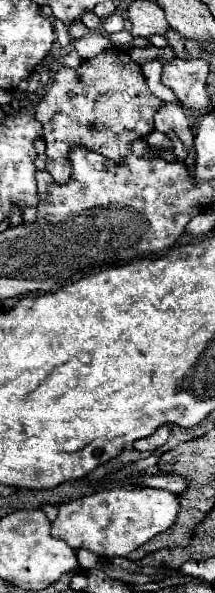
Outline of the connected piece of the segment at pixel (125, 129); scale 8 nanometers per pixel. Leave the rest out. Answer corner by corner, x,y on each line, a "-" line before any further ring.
111,48
91,60
83,60
79,68
61,66
37,106
35,118
43,124
43,142
47,146
47,172
55,182
71,178
69,150
77,144
103,154
113,162
121,162
131,154
135,140
147,138
153,130
155,112
163,100
149,92
149,86
127,52

